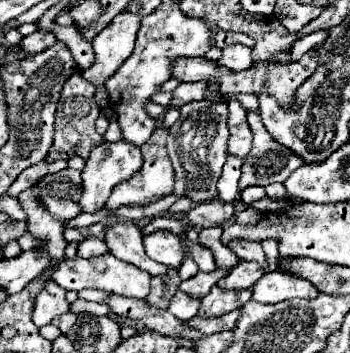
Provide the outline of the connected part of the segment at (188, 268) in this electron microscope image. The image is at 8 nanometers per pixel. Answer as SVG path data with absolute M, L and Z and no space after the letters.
M181 237L183 249L185 249L185 257L183 257L183 263L181 263L181 267L177 269L177 271L179 271L179 277L181 277L181 279L189 279L189 277L193 277L193 275L199 271L197 263L193 261L193 257L191 257L191 253L189 253L189 245L187 245L185 241L187 241L187 239L185 239L185 237Z

